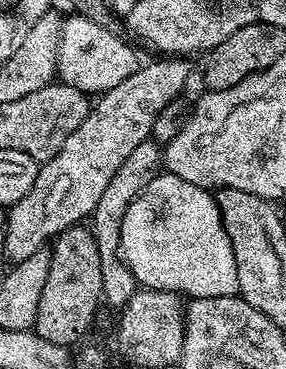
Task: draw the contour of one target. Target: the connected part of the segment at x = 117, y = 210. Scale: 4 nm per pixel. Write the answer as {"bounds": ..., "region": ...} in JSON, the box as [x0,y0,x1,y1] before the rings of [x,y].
{"bounds":[92,142,164,310],"region":[[[147,142],[136,146],[136,150],[132,150],[132,155],[129,158],[124,158],[124,166],[120,166],[120,170],[116,170],[116,174],[112,174],[112,182],[108,182],[107,188],[104,189],[103,196],[100,197],[100,202],[96,202],[96,210],[92,217],[92,231],[98,249],[100,250],[100,270],[102,271],[102,294],[105,303],[108,305],[115,304],[115,309],[121,310],[128,302],[128,298],[132,298],[132,294],[137,292],[140,285],[134,279],[132,270],[125,261],[122,260],[122,249],[120,248],[120,228],[124,222],[124,214],[128,214],[128,206],[132,206],[134,199],[144,191],[148,186],[148,182],[152,182],[152,178],[156,178],[164,168],[164,152],[157,143]]]}

